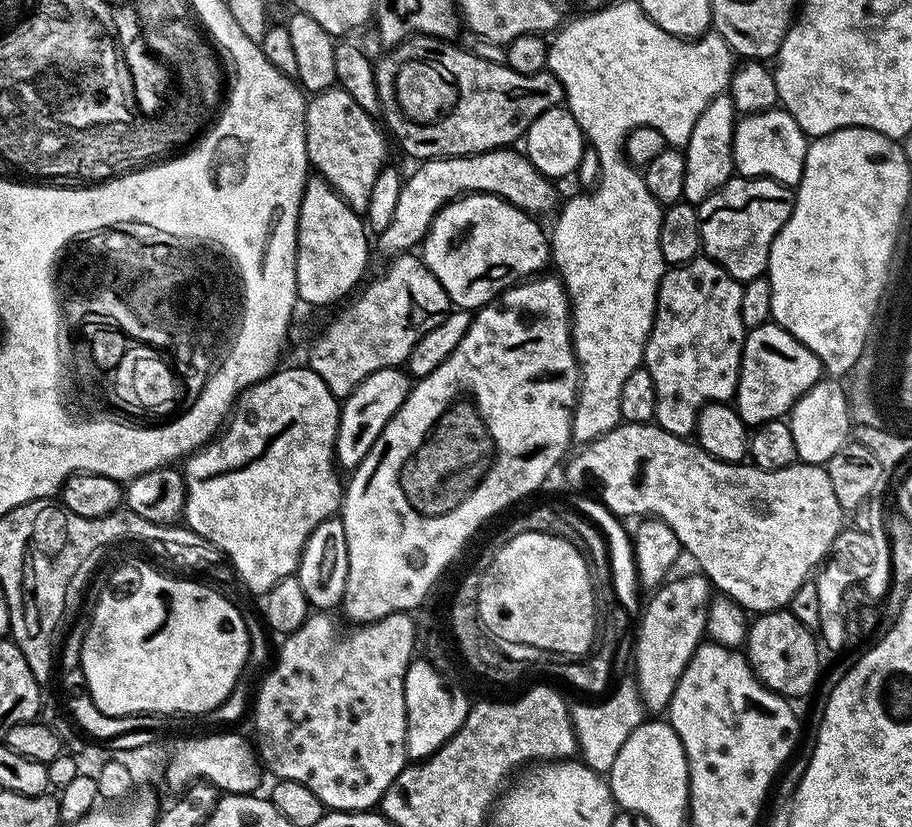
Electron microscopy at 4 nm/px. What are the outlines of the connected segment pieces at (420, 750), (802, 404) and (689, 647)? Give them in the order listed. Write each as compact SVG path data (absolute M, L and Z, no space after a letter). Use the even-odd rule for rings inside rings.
M413 658L408 664L404 679L406 694L406 742L409 761L419 762L433 756L449 738L466 722L470 700L460 692L455 692L447 684L445 673L439 672L423 658Z
M828 378L800 396L788 415L797 459L805 464L825 465L847 443L852 423L848 410L849 397L843 386Z
M697 574L684 579L671 579L662 584L651 596L653 597L649 603L648 601L645 603L638 622L640 628L634 638L633 663L634 679L644 707L649 713L658 714L667 709L669 700L677 688L678 678L685 672L697 646L703 643L707 631L708 605L712 601L712 587L706 576Z

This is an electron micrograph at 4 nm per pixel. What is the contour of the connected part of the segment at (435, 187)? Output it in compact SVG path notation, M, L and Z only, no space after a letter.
M509 146L489 152L475 152L473 156L441 156L417 163L412 177L409 180L407 177L401 183L398 206L394 206L394 218L390 226L386 226L386 230L375 237L375 247L377 244L381 254L387 258L411 253L415 244L416 247L423 245L424 235L430 230L437 214L461 194L489 192L492 196L501 196L533 218L544 218L547 212L555 213L558 208L557 185L549 177L543 176L523 151L516 150Z

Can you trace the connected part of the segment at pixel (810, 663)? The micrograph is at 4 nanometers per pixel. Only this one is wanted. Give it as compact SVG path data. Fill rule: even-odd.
M791 611L765 612L751 621L746 655L752 671L768 691L793 698L806 695L820 676L820 656L816 653L816 644L818 648L813 629L803 625Z

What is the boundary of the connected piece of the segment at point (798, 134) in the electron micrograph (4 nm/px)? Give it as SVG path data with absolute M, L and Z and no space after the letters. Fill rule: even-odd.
M777 106L749 116L741 115L736 121L732 143L732 163L741 176L754 176L777 180L779 184L795 186L802 178L806 150L810 140L794 122L789 112Z

